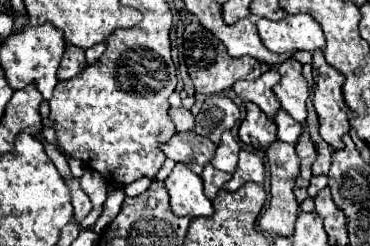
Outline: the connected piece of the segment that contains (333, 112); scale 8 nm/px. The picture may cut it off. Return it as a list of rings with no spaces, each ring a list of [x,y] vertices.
[[[321,50],[313,52],[313,104],[319,114],[319,134],[335,150],[345,148],[343,136],[349,134],[351,110],[343,104],[343,76],[331,68]]]

